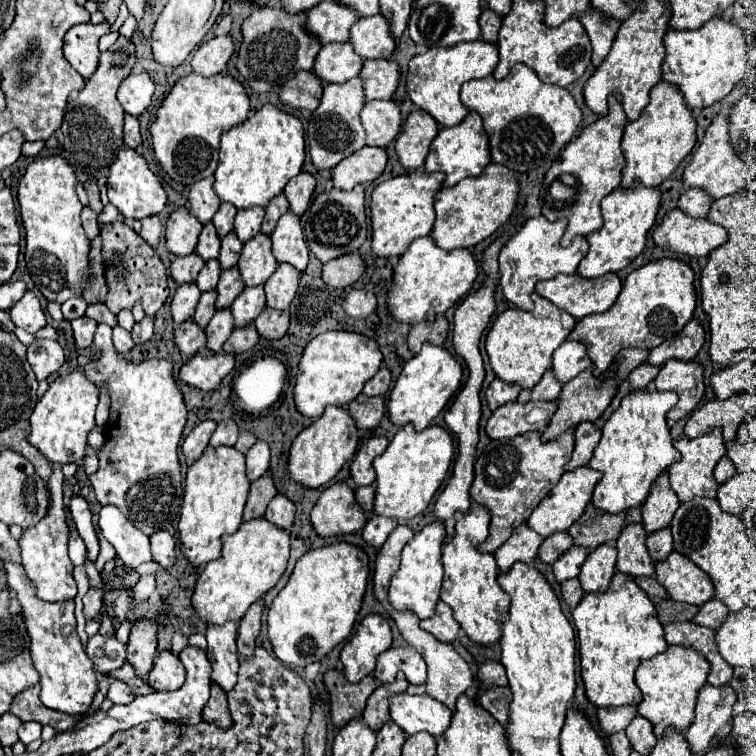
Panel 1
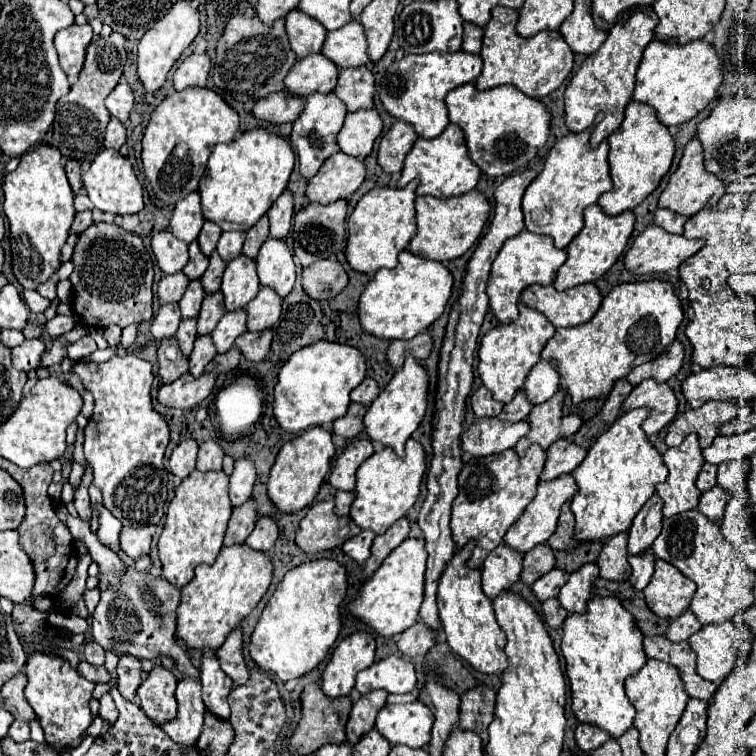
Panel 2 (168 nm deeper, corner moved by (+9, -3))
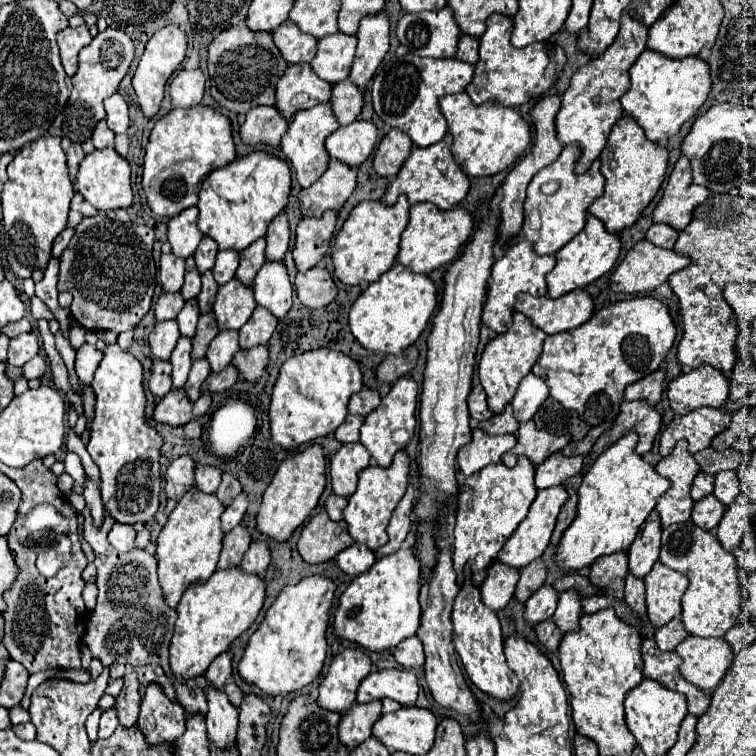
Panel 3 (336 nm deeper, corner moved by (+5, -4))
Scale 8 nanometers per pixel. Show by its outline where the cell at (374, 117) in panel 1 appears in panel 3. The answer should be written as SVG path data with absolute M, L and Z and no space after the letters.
M357 119L331 133L327 137L325 147L331 157L351 167L359 167L371 155L375 141L377 141L377 127L371 121Z

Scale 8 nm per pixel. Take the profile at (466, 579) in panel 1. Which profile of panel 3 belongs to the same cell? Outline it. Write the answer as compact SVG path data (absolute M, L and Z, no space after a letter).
M469 579L461 585L461 591L455 597L451 621L453 621L453 645L455 645L457 655L463 661L463 667L469 679L481 691L485 691L487 695L495 699L511 699L519 689L519 679L505 661L503 633L501 633L497 613L481 601L479 589Z

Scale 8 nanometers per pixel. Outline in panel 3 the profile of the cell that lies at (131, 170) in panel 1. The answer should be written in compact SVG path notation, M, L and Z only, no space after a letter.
M95 149L93 153L89 153L81 161L75 187L99 211L127 209L133 205L133 199L135 199L133 187L131 187L131 167L115 149L101 149L101 151Z

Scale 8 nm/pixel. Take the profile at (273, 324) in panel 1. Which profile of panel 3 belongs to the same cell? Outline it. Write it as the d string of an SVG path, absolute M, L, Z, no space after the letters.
M267 345L261 347L251 347L249 351L241 349L235 357L233 357L233 365L239 369L239 373L247 379L247 381L257 381L263 373L263 369L267 367L269 361L269 349Z

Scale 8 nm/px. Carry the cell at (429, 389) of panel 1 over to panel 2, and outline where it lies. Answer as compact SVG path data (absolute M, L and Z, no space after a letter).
M407 358L399 372L391 378L391 382L385 386L385 390L379 394L379 398L367 408L367 414L363 418L365 432L373 442L381 442L383 446L391 448L395 454L403 454L403 446L407 438L417 430L421 418L425 416L427 408L427 372L415 358Z

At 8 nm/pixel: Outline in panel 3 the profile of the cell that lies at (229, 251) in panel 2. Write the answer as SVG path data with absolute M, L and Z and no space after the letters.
M219 251L217 253L217 261L213 265L213 275L215 275L217 283L223 285L229 279L233 279L237 267L239 267L239 255L237 255L237 251Z

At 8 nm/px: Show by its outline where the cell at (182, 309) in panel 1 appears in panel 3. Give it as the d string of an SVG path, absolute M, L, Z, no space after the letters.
M169 319L165 323L157 323L155 329L149 335L151 355L159 357L159 359L169 359L179 337L181 337L181 333L177 331L177 321L175 319Z

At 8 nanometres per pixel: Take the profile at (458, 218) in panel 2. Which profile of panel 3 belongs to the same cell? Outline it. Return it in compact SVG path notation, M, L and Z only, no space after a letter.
M417 203L411 207L411 221L401 235L401 251L397 261L417 273L429 273L441 265L453 263L461 253L461 247L473 235L473 227L473 215L463 207L441 211L433 207L433 203Z

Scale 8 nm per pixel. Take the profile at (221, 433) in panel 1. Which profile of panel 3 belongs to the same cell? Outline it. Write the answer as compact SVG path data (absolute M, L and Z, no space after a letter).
M197 465L195 469L195 485L205 493L215 493L221 483L221 471L211 465Z

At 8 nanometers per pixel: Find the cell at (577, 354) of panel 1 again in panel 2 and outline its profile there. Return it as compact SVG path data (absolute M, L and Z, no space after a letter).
M541 360L527 374L523 390L525 390L525 396L529 398L529 402L533 406L549 400L559 390L557 370L553 370L553 366L549 366L545 360Z

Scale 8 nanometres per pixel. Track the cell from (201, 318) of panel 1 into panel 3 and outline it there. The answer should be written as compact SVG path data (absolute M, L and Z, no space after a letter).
M181 337L177 341L175 351L171 353L171 363L173 363L173 387L183 387L185 379L189 375L191 367L191 339Z

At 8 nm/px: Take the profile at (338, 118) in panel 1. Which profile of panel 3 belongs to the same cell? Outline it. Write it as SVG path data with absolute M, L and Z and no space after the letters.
M321 103L321 105L315 105L313 109L297 111L297 115L293 117L287 133L281 137L281 149L285 153L285 161L293 165L301 187L309 187L325 173L325 169L329 165L329 153L325 149L325 139L337 129L339 129L339 125L333 115L331 103Z

